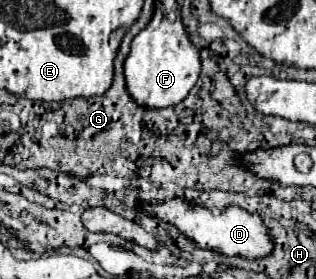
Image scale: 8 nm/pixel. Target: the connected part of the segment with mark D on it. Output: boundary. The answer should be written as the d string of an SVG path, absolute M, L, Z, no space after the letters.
M175 197L161 205L147 205L145 211L153 217L173 223L181 233L185 233L191 241L195 241L203 249L215 249L223 255L241 255L245 259L265 257L273 251L273 237L269 237L269 229L265 229L261 217L251 215L239 207L229 207L225 211L213 213L205 207L191 207L185 199Z

